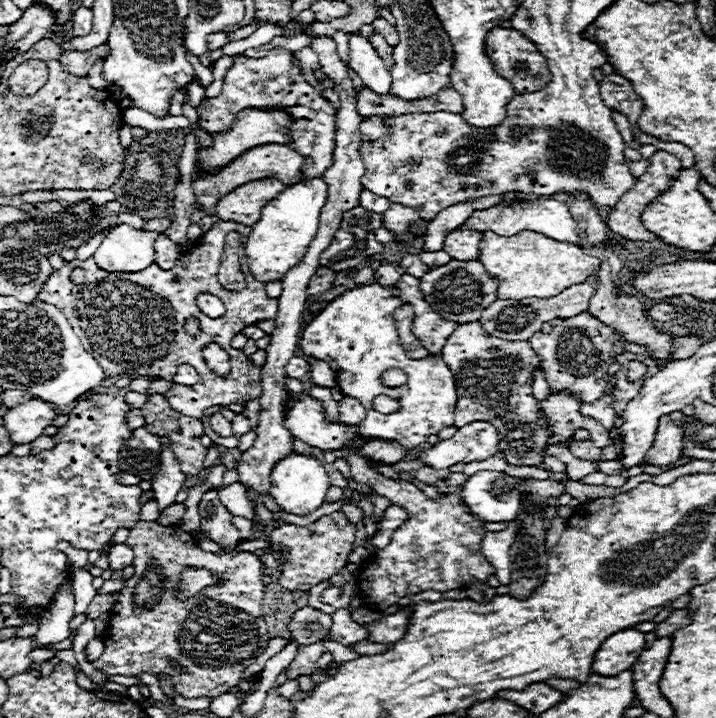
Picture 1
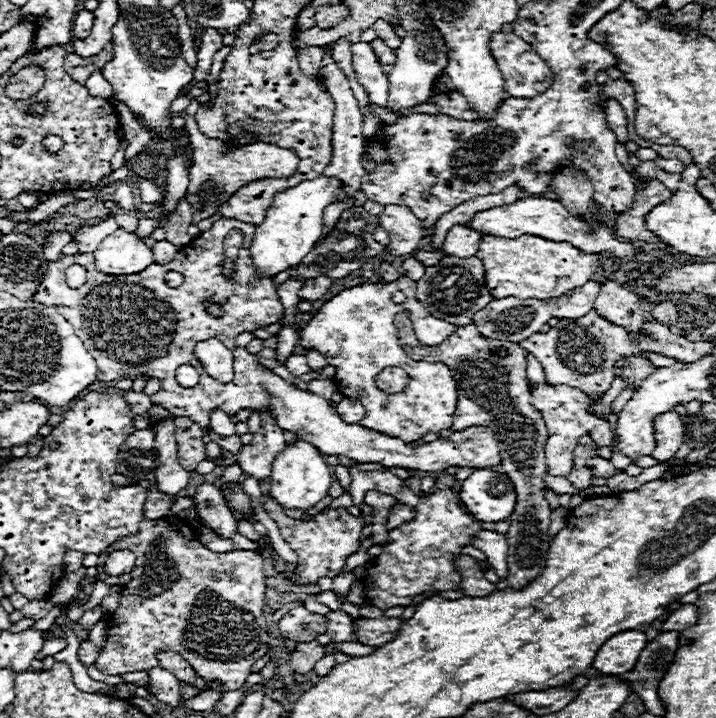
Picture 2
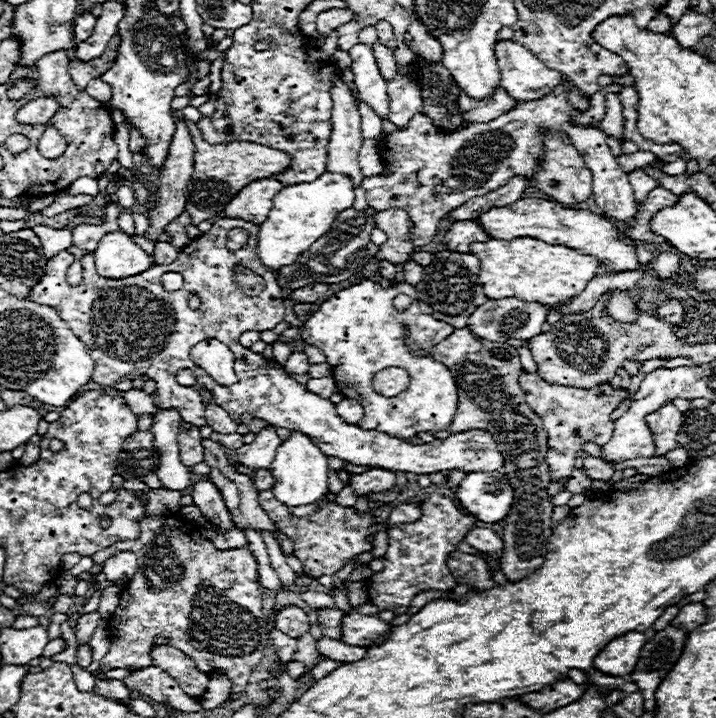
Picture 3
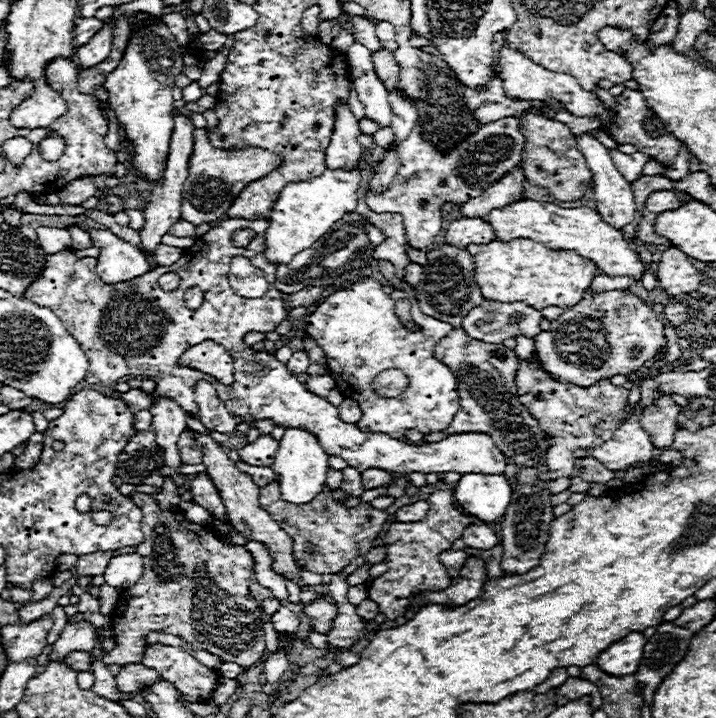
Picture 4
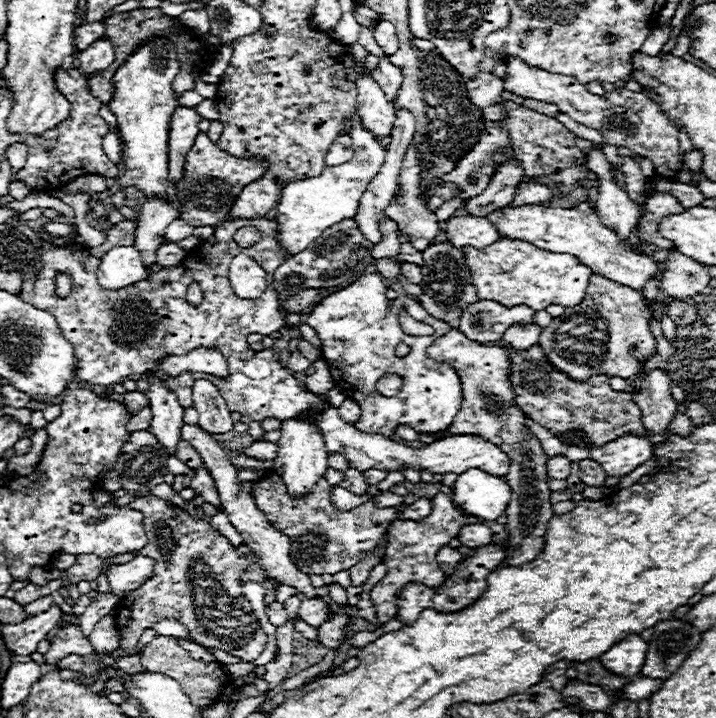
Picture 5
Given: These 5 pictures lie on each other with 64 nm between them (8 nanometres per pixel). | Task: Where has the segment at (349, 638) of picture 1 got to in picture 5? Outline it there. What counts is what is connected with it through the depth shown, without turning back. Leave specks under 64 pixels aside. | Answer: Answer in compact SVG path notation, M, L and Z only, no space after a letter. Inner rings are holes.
M304 600L302 604L300 604L300 608L298 608L298 614L300 614L300 618L306 622L306 624L310 624L310 626L314 626L314 628L320 628L326 620L328 620L328 614L330 614L330 608L328 608L328 604L326 602L322 602L322 600Z

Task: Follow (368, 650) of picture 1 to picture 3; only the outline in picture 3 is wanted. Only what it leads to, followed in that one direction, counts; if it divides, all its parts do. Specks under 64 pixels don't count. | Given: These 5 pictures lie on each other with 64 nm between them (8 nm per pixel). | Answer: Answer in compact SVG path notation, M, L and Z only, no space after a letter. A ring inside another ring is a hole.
M322 638L316 642L316 648L332 660L338 662L352 662L352 660L360 660L362 656L366 656L366 648L364 646L348 646L342 640L328 640Z

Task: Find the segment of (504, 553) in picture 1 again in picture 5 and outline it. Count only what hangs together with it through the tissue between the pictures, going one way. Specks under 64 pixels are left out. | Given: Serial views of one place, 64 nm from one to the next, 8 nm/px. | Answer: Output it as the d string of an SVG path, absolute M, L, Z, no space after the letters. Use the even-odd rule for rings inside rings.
M470 524L470 526L464 526L458 534L458 540L462 542L462 546L468 546L468 548L480 548L480 546L488 546L492 544L492 530L486 526L486 524Z

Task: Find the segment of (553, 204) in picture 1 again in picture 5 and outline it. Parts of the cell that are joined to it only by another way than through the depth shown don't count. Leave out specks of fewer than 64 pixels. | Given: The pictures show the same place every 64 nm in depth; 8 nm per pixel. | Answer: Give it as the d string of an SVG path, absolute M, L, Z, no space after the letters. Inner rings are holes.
M582 202L582 208L550 208L540 204L506 206L502 210L490 212L486 218L494 222L502 238L528 240L534 246L550 252L570 252L578 256L584 264L588 264L594 274L600 274L622 286L630 286L638 292L644 288L650 276L658 274L658 264L650 256L636 254L628 246L624 246L620 236L608 226L604 226L598 214L586 202Z

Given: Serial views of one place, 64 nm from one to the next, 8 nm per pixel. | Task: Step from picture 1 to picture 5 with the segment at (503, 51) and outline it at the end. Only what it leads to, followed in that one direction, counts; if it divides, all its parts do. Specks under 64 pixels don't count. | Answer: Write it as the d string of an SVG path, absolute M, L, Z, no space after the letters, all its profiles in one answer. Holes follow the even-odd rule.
M510 56L506 60L506 76L504 76L504 90L512 92L522 98L552 102L558 106L568 104L568 116L578 124L598 130L608 144L612 146L628 146L634 154L644 156L656 164L658 178L674 180L676 172L680 170L680 140L678 128L660 112L660 106L652 102L644 92L630 92L630 90L612 90L604 98L596 96L586 90L576 78L564 74L552 74L536 66L528 66L520 58Z

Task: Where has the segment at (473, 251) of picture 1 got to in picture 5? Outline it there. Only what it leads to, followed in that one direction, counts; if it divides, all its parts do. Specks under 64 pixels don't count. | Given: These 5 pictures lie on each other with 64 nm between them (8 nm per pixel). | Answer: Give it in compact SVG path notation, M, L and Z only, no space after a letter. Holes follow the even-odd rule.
M470 214L450 218L446 222L446 236L448 236L448 242L456 248L462 248L462 246L482 248L500 240L500 234L494 228L494 224L490 224L486 218L478 218Z

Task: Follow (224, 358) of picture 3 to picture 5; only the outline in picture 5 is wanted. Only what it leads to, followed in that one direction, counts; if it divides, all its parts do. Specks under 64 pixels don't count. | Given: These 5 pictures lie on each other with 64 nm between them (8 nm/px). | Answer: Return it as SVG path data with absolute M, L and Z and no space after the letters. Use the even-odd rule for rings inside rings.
M194 348L190 354L166 358L160 366L160 374L180 374L180 372L208 372L220 378L228 378L228 362L222 352L212 348Z

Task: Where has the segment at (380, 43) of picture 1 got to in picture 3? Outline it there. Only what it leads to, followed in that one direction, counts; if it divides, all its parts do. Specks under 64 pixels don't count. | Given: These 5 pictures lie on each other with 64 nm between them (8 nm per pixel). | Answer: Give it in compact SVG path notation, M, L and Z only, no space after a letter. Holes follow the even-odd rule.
M376 42L374 46L372 46L372 50L374 50L374 58L376 58L376 62L378 62L378 68L382 70L382 76L386 78L386 80L392 80L394 76L396 76L396 60L394 60L394 56L392 56L392 50L390 48L386 48L384 44L380 44L380 42Z

